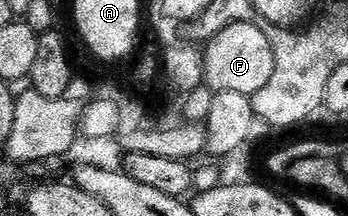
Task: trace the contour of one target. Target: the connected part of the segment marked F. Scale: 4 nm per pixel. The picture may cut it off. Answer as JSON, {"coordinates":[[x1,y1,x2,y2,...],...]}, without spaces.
{"coordinates":[[255,21,231,22,222,32,207,39,203,47,204,79,213,91,242,92,254,95,262,92,270,84,270,75,274,72,274,52,270,40]]}

